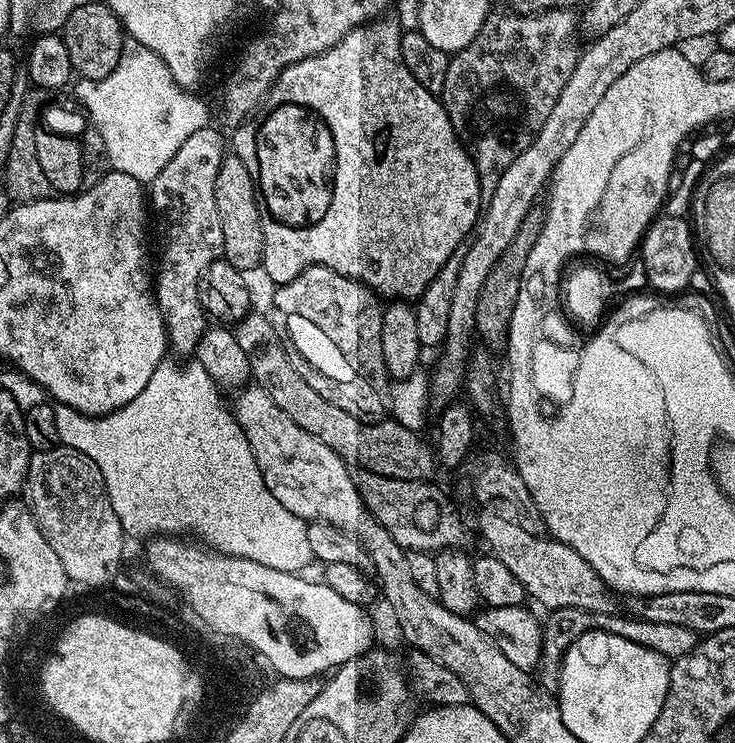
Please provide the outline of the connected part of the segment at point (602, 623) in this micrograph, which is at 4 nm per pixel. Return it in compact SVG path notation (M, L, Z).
M584 608L551 609L547 613L548 620L546 616L542 624L544 641L540 651L540 666L538 669L540 687L545 690L552 690L559 685L560 667L564 661L566 650L570 650L572 643L578 638L582 638L582 634L587 632L602 630L606 634L618 634L618 638L627 638L630 642L638 642L638 646L646 646L658 654L667 656L669 661L674 661L686 654L690 654L690 650L694 650L694 646L700 643L702 639L701 633L690 630L686 626L664 624L662 622L646 622L645 620L637 620L628 614L620 615L610 612L587 612Z

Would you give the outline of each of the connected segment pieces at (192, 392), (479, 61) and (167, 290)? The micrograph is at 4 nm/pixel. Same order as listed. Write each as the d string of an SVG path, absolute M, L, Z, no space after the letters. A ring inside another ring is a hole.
M165 358L158 370L154 370L150 382L146 382L146 390L142 390L134 402L126 402L126 406L110 414L87 416L65 404L56 404L58 438L61 445L81 451L97 463L105 479L110 505L129 537L191 533L197 541L228 556L246 558L270 566L270 570L303 573L303 568L314 560L310 541L306 539L308 524L290 514L290 510L270 494L246 442L246 434L242 434L242 426L238 426L235 411L224 405L220 395L221 389L195 358L183 362Z
M551 8L527 14L493 10L482 22L482 30L478 30L474 42L449 59L442 93L444 109L456 135L470 142L470 155L480 169L481 177L499 176L514 158L518 158L518 154L522 154L522 150L526 150L526 146L530 146L530 142L534 142L538 130L542 130L542 122L546 122L554 102L558 102L558 94L562 94L562 86L566 86L578 62L582 51L581 32L581 17L570 8Z
M215 126L194 130L150 185L150 212L156 215L156 232L160 235L160 269L154 272L154 291L164 325L168 328L169 349L173 353L176 351L175 355L180 358L191 357L204 337L206 313L200 279L204 271L224 255L222 222L218 222L218 206L214 206L214 178L218 178L218 166L225 154L225 137L224 140L220 137Z

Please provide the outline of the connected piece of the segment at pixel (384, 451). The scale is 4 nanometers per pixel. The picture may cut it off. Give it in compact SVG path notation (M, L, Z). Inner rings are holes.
M250 312L240 320L235 327L236 338L242 352L246 354L251 368L251 379L302 430L313 434L320 442L334 450L351 467L373 472L379 476L389 476L399 480L427 480L433 479L438 461L431 443L428 444L420 437L419 431L402 426L391 418L380 418L375 422L367 422L359 416L334 406L328 399L322 398L316 390L307 385L298 370L290 363L280 337L273 327L271 319L265 315Z

